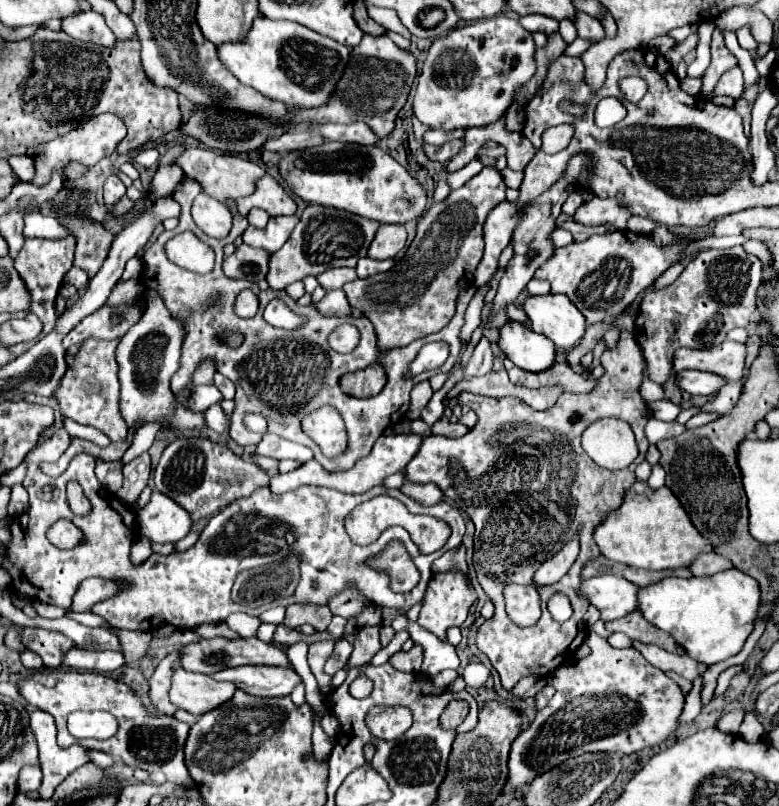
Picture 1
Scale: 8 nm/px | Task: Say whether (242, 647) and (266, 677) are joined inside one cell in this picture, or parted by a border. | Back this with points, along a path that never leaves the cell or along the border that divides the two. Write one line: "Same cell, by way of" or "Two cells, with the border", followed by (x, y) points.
Two cells, with the border (212, 675), (215, 674), (215, 672), (223, 671), (225, 668), (243, 667), (246, 665), (267, 665), (268, 667), (290, 668)

